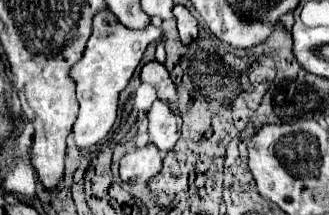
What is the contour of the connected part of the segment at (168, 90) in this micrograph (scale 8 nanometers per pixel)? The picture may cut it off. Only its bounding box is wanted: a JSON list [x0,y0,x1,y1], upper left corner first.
[140,60,178,112]

